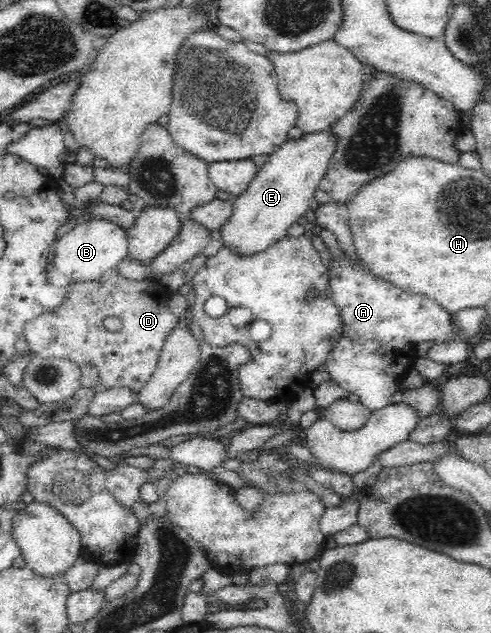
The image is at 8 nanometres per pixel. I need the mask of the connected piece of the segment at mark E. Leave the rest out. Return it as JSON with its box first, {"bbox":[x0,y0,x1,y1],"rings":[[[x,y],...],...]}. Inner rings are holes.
{"bbox":[220,128,337,255],"rings":[[[331,128],[316,133],[302,133],[299,138],[284,141],[271,153],[246,191],[236,197],[230,219],[220,228],[224,248],[234,254],[252,255],[282,239],[288,228],[300,219],[300,215],[308,211],[319,181],[324,177],[337,149],[337,139],[331,133]]]}

